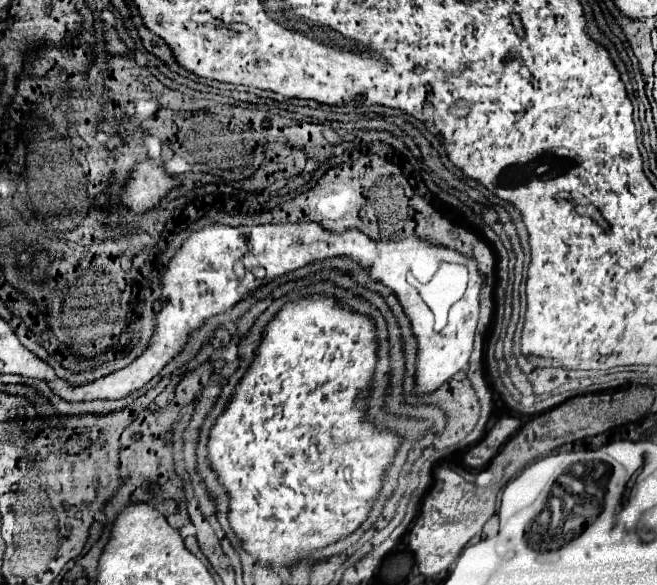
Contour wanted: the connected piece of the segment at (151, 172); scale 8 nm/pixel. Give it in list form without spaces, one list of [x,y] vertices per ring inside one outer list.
[[[145,160],[135,166],[133,176],[121,194],[121,202],[135,212],[145,212],[151,206],[155,208],[159,200],[175,186],[179,186],[179,180],[165,172],[163,160]]]

